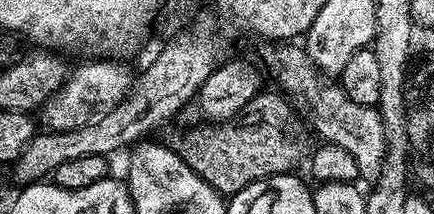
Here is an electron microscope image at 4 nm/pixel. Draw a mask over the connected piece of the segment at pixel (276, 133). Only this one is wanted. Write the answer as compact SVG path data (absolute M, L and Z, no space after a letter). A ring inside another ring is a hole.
M260 91L238 118L216 123L208 127L208 132L199 132L183 144L190 168L224 197L230 198L266 176L294 173L303 160L303 144L291 129L292 105L286 95L275 92Z

